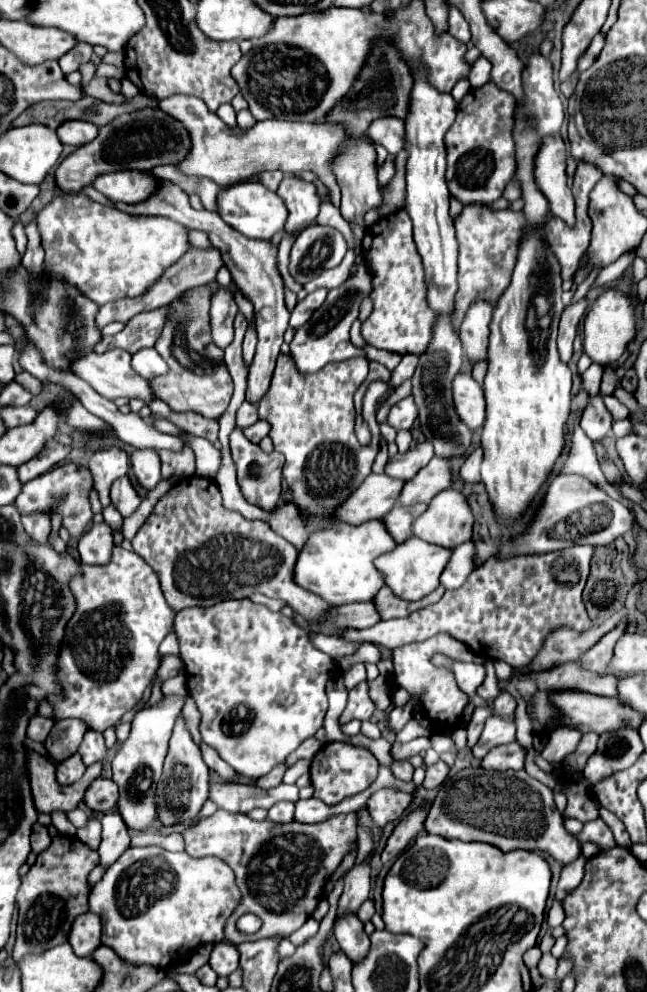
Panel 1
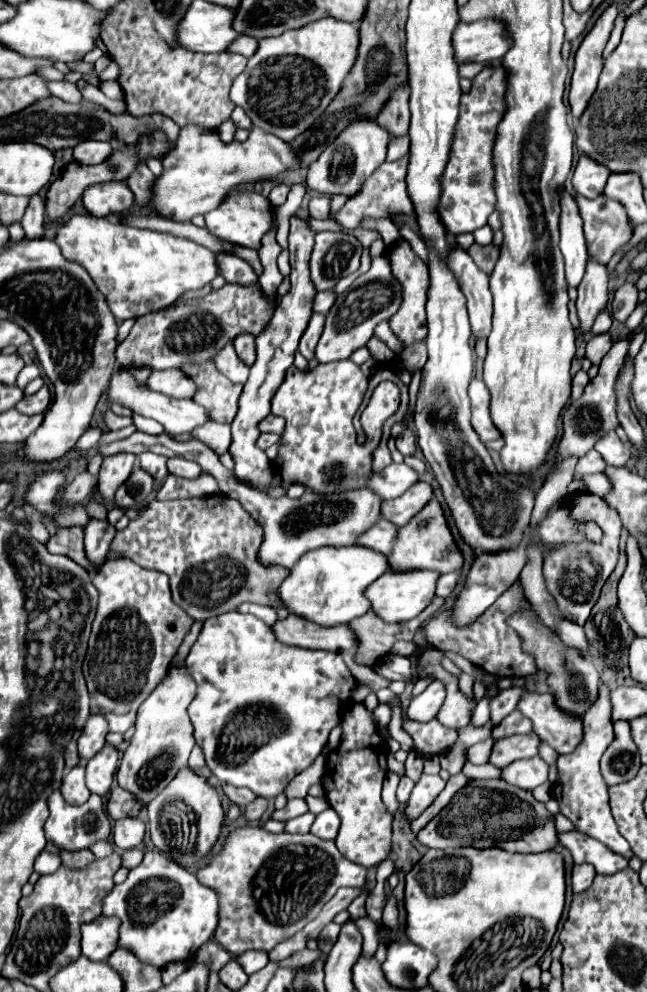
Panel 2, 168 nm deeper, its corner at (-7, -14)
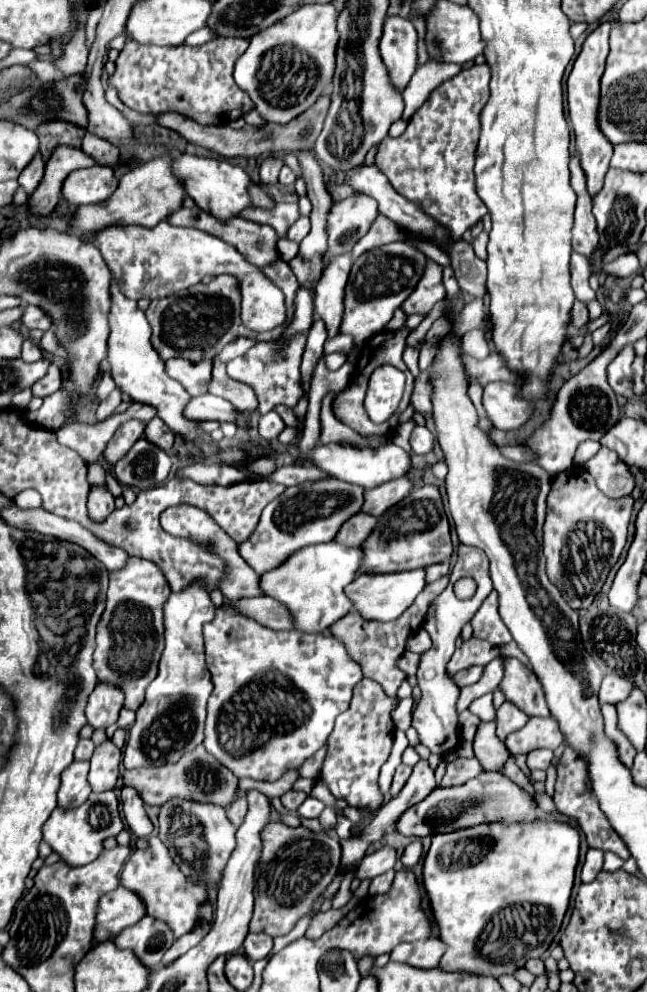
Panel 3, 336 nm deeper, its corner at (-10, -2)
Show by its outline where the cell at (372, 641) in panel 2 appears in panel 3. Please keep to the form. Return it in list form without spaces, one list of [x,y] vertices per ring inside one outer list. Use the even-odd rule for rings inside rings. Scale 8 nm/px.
[[[445,575],[445,577],[437,579],[435,583],[425,585],[425,589],[417,595],[415,603],[413,603],[395,623],[389,625],[389,627],[391,627],[389,631],[387,631],[387,627],[385,627],[383,623],[379,623],[379,621],[367,623],[367,621],[359,619],[359,615],[355,615],[355,611],[347,613],[343,619],[339,619],[337,623],[333,623],[333,625],[329,627],[329,631],[331,631],[331,635],[333,635],[335,639],[343,641],[349,657],[351,657],[355,663],[359,663],[359,667],[361,667],[361,671],[363,671],[363,677],[369,677],[369,679],[381,683],[383,689],[385,689],[389,695],[395,695],[397,689],[399,689],[399,685],[401,685],[403,679],[407,677],[407,675],[397,667],[399,657],[405,653],[405,641],[407,641],[407,637],[409,637],[413,631],[421,629],[429,605],[431,605],[433,599],[447,587],[447,583],[449,583],[449,577]]]

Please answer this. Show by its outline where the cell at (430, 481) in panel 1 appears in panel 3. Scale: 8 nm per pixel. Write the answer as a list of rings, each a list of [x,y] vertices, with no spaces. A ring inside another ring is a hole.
[[[399,477],[399,479],[387,481],[379,487],[367,489],[361,511],[369,513],[373,517],[379,517],[379,515],[383,515],[383,511],[387,511],[387,507],[393,507],[395,503],[399,503],[399,499],[403,499],[403,495],[407,495],[411,489],[413,489],[413,485],[407,477]]]

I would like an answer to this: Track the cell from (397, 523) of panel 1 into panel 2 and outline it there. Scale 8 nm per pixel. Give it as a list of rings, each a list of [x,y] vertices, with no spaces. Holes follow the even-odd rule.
[[[382,519],[380,523],[376,523],[376,527],[372,527],[372,531],[368,531],[366,535],[360,535],[360,539],[356,543],[372,547],[384,555],[390,555],[396,535],[398,535],[398,527],[394,523]]]

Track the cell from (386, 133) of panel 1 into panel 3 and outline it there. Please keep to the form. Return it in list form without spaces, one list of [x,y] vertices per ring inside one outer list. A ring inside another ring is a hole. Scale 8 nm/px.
[[[397,15],[387,17],[379,49],[391,81],[403,91],[417,69],[417,31],[413,23]]]

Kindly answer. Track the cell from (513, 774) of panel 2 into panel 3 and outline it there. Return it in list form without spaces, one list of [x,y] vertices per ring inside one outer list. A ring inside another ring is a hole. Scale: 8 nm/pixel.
[[[535,749],[527,755],[527,765],[529,769],[541,769],[541,771],[547,771],[549,763],[551,763],[551,751],[547,749]]]

